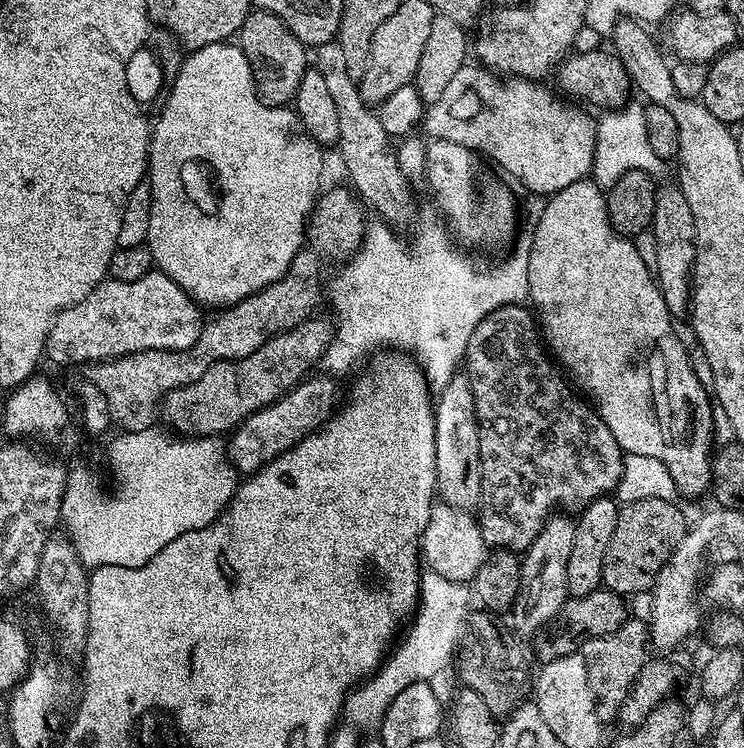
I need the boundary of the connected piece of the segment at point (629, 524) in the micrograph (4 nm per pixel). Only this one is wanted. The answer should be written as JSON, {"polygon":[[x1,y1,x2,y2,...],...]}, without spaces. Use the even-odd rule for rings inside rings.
{"polygon":[[642,498,620,508,610,546,604,555,602,584,605,589,619,594,651,589,656,583,656,575,686,531,686,517,676,506,673,501,662,498]]}

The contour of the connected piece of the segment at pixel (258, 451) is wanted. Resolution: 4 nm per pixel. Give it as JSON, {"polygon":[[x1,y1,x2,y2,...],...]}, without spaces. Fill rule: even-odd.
{"polygon":[[309,375,300,381,285,396,250,414,235,425,232,441,226,444,226,455,237,473,251,474,263,464,274,459,282,452,293,448,302,437,315,432,325,420,333,415,336,404,336,384,331,375],[333,407,333,408,332,408],[244,472,244,473,243,473]]}

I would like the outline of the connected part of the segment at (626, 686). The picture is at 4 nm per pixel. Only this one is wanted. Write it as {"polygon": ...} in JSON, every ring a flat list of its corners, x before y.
{"polygon":[[628,618,624,624,618,626,613,633,605,636,594,636,585,640,580,645,579,655,584,658,584,665,586,666,586,678,590,678,590,690,596,699,596,713,600,719,601,725,608,726,612,719,616,720,620,715,620,708,623,702,626,701,627,695,634,686,639,672,643,668,644,661,650,652,650,628,647,623,644,624,640,620,633,620]]}

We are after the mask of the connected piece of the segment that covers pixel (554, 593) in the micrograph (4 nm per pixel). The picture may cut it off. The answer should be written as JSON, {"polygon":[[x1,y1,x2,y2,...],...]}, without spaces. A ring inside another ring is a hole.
{"polygon":[[553,514,542,526,538,538,534,538,534,542,522,553,520,585,510,609,510,617,513,630,527,638,534,637,541,627,548,625,569,598,566,562,570,562,570,546,574,546,575,529,576,522,571,515]]}

